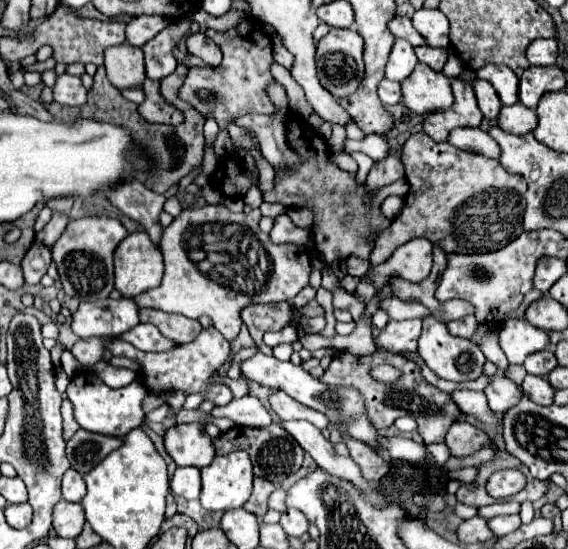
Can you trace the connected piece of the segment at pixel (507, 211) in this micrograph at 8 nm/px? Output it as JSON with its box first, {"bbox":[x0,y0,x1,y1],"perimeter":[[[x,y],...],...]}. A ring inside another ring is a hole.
{"bbox":[370,132,526,266],"perimeter":[[[418,132],[410,136],[410,140],[402,148],[402,162],[406,168],[406,180],[410,184],[410,192],[406,196],[406,206],[398,218],[392,220],[388,230],[382,230],[372,256],[370,266],[384,264],[392,252],[402,246],[404,242],[412,238],[428,238],[430,242],[436,242],[446,254],[458,252],[458,254],[478,254],[478,252],[494,252],[516,240],[522,230],[522,214],[524,214],[524,192],[526,192],[526,180],[518,174],[508,174],[498,160],[484,158],[474,152],[460,150],[448,142],[434,142],[424,132]]]}

